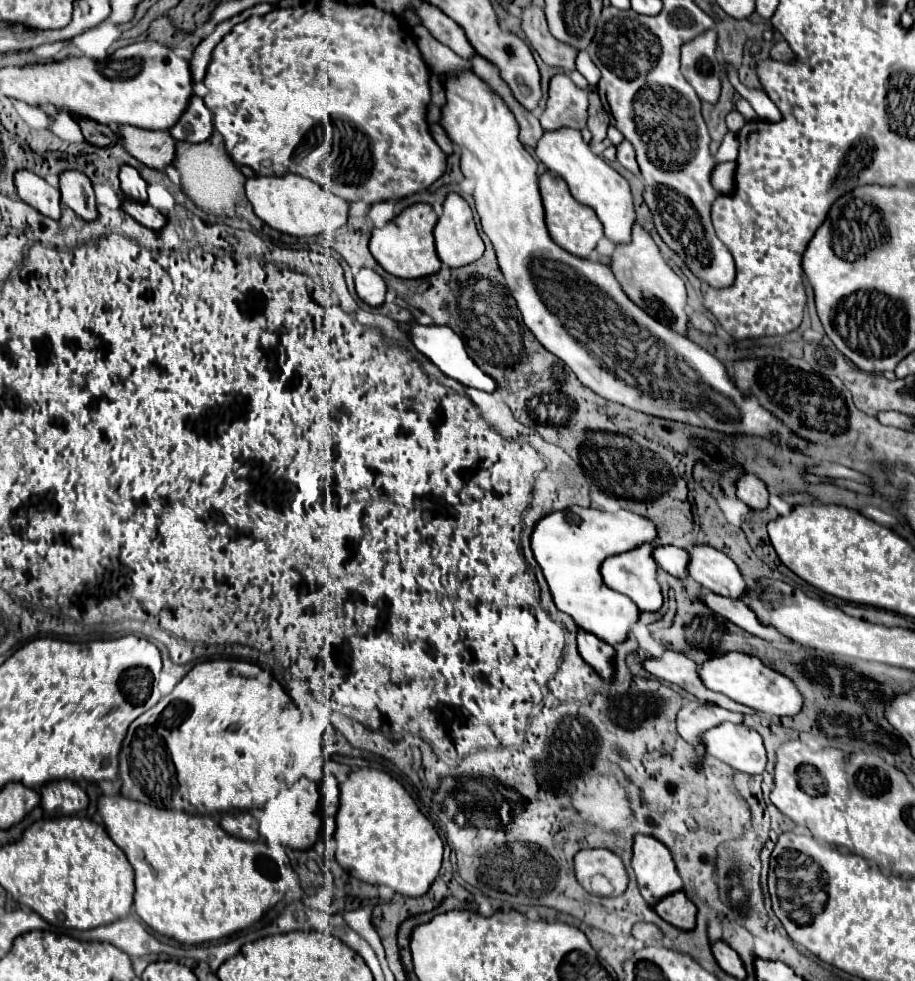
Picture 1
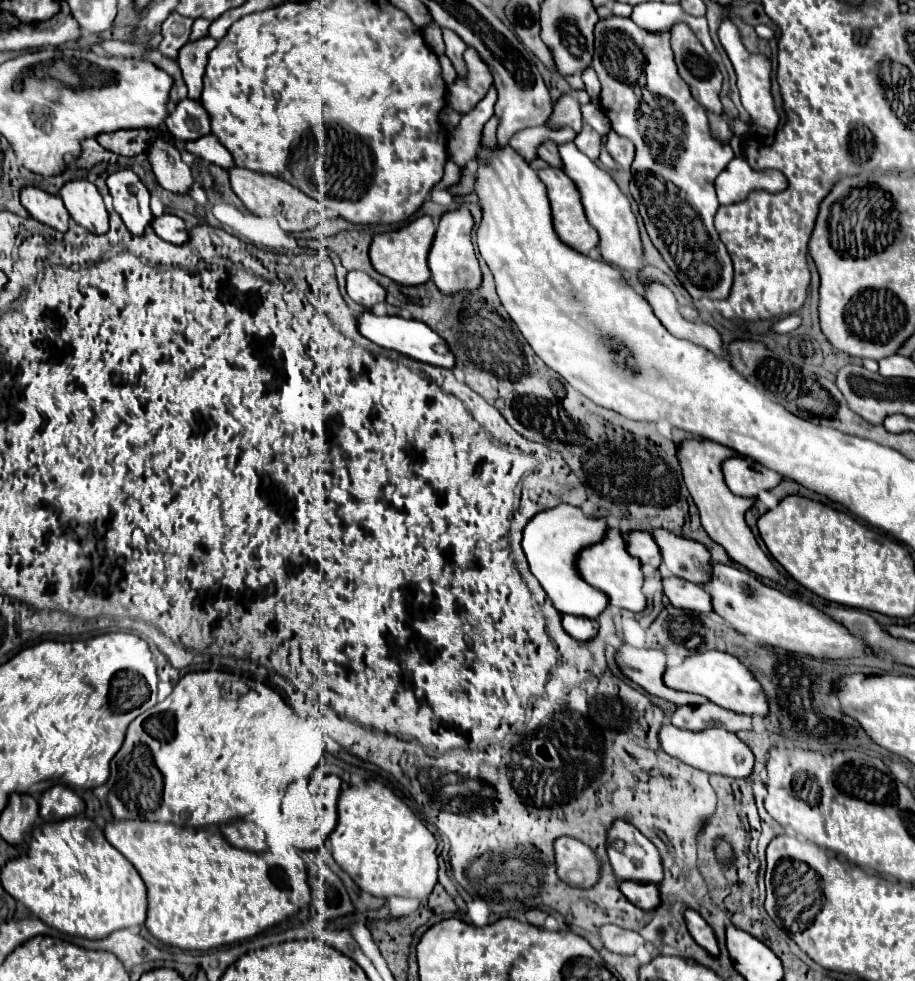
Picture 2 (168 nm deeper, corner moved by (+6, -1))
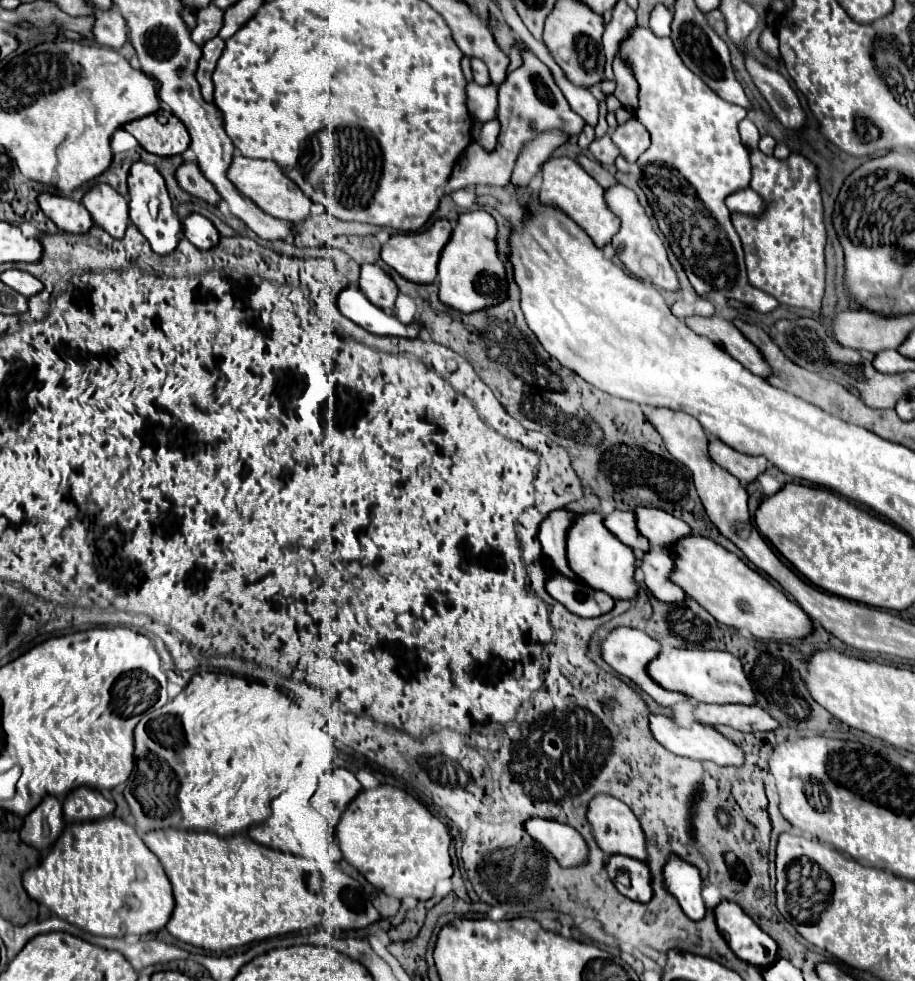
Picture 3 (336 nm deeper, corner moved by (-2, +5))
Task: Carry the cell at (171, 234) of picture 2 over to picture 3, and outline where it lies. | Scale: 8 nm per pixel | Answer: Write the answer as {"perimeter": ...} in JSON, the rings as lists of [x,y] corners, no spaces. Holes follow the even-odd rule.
{"perimeter":[[[190,214],[186,218],[184,234],[200,250],[210,250],[220,242],[220,234],[214,228],[214,224],[208,218],[200,216],[200,214]]]}

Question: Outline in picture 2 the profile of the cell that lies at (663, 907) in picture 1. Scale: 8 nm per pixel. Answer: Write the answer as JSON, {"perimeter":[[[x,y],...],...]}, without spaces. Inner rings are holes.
{"perimeter":[[[620,884],[620,890],[632,904],[644,910],[654,910],[660,906],[660,892],[654,884]]]}

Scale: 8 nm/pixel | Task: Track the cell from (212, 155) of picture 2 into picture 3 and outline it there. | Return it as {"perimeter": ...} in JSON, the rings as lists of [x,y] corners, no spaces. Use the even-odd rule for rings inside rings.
{"perimeter":[[[158,110],[146,118],[134,120],[124,126],[138,144],[158,156],[176,156],[184,154],[190,146],[190,136],[186,126],[172,112]]]}

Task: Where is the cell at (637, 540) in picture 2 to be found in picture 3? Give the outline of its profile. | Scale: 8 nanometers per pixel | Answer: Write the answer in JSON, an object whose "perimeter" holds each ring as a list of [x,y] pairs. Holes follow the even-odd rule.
{"perimeter":[[[614,510],[612,514],[604,516],[604,526],[626,546],[636,548],[640,552],[648,550],[648,538],[644,538],[638,530],[636,530],[636,520],[632,512],[620,512]]]}

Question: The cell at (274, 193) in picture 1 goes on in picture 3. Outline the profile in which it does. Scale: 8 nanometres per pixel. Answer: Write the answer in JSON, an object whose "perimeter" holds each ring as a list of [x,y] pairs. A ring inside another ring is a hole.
{"perimeter":[[[234,154],[230,168],[226,170],[228,180],[246,196],[250,198],[260,210],[264,210],[266,214],[286,220],[286,222],[300,222],[310,214],[310,206],[312,202],[308,198],[304,198],[304,192],[288,178],[282,174],[282,170],[276,166],[276,162],[272,160],[258,160],[258,158],[244,158],[240,154]]]}

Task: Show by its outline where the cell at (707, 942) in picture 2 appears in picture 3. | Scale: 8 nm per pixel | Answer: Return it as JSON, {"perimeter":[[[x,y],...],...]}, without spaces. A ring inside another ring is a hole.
{"perimeter":[[[670,854],[664,868],[664,888],[678,900],[680,908],[690,920],[704,918],[704,900],[700,896],[702,890],[702,876],[700,870],[686,862],[684,858]]]}

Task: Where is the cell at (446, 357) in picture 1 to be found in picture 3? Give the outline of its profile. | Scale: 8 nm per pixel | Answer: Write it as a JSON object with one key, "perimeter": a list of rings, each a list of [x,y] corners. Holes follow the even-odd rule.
{"perimeter":[[[346,286],[338,294],[338,308],[340,312],[350,318],[354,324],[366,328],[378,336],[402,336],[402,338],[416,338],[420,336],[420,324],[402,324],[396,316],[386,314],[378,306],[374,306],[358,286]]]}

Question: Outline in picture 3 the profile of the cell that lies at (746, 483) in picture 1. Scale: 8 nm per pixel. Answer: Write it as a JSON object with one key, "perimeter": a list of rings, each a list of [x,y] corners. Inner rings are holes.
{"perimeter":[[[710,436],[708,452],[710,452],[710,458],[714,462],[718,462],[720,466],[724,466],[740,482],[752,482],[752,480],[756,480],[756,476],[766,470],[766,462],[768,462],[764,456],[742,454],[742,452],[730,448],[728,444],[724,444],[722,440],[718,440],[716,436]]]}

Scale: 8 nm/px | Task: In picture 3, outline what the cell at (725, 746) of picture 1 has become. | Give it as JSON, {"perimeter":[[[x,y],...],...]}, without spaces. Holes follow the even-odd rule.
{"perimeter":[[[650,714],[650,734],[652,738],[662,744],[666,750],[670,750],[672,754],[678,756],[686,756],[686,758],[694,758],[694,760],[710,760],[718,766],[742,766],[744,762],[744,752],[732,744],[728,738],[724,738],[722,734],[716,734],[714,728],[692,722],[688,726],[678,726],[674,720],[660,716],[660,714]]]}

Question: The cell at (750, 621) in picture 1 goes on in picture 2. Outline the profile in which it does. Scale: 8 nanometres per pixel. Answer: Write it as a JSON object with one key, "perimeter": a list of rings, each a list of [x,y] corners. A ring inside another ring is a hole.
{"perimeter":[[[666,578],[664,580],[664,594],[670,598],[670,602],[676,608],[686,608],[702,614],[712,614],[712,596],[704,592],[702,586],[678,580],[678,578]]]}

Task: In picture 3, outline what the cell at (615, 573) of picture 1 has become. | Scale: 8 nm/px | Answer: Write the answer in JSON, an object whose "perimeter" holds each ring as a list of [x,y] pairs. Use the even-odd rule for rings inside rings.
{"perimeter":[[[580,514],[574,518],[572,526],[566,532],[566,558],[568,558],[568,566],[570,570],[588,586],[592,586],[594,590],[602,590],[606,594],[610,594],[614,600],[630,600],[636,596],[636,586],[632,584],[632,576],[634,576],[634,552],[624,546],[606,526],[602,520],[602,514]]]}

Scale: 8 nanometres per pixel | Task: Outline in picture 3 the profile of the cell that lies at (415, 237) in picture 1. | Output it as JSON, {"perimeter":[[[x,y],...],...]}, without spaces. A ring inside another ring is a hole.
{"perimeter":[[[436,220],[426,232],[416,232],[416,234],[394,234],[388,244],[382,246],[382,260],[394,268],[400,276],[404,276],[410,282],[416,284],[432,284],[438,274],[438,260],[440,254],[450,240],[452,234],[452,224],[448,220]]]}

